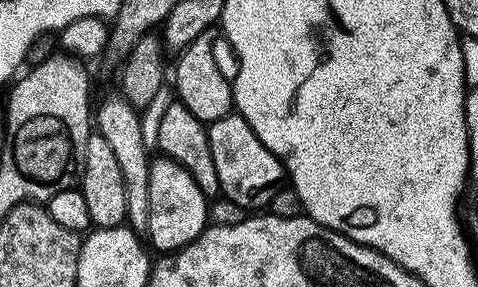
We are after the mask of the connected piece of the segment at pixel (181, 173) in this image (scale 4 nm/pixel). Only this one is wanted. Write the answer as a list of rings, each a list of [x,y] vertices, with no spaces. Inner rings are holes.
[[[156,157],[151,164],[149,176],[149,204],[151,205],[151,219],[146,237],[151,238],[150,245],[160,251],[160,255],[175,254],[178,250],[184,250],[193,240],[202,236],[209,225],[208,211],[209,199],[201,188],[197,188],[197,180],[181,168],[172,158]]]

